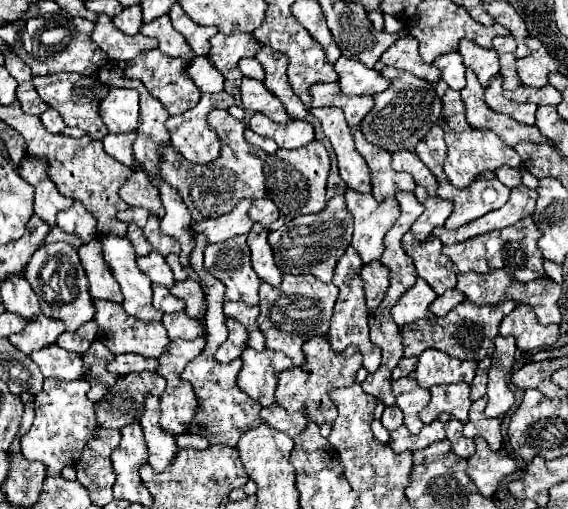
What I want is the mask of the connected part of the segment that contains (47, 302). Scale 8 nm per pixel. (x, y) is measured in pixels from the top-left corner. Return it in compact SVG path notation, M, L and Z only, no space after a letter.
M66 242L44 244L30 258L26 278L40 298L40 310L50 318L60 318L68 332L78 330L82 324L94 318L94 304L88 294L88 280L78 258L78 250Z

